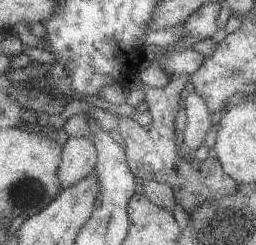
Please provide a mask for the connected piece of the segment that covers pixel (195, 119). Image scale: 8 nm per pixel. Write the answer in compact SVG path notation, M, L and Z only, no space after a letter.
M190 93L182 100L185 105L186 126L180 134L180 142L185 142L188 148L196 151L204 144L204 136L212 125L212 112L198 93Z

